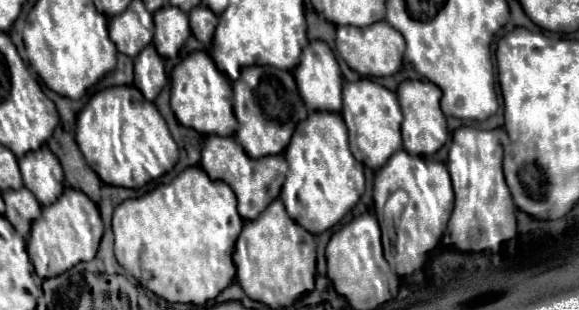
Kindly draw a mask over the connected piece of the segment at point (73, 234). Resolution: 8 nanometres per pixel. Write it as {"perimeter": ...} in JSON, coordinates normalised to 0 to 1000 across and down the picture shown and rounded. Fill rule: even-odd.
{"perimeter":[[[112,603],[109,629],[95,655],[74,668],[71,700],[60,706],[54,732],[47,816],[60,861],[60,881],[71,900],[81,900],[105,887],[140,842],[157,842],[166,826],[178,761],[180,729],[174,719],[168,658],[140,616]]]}

